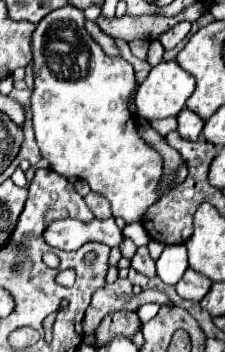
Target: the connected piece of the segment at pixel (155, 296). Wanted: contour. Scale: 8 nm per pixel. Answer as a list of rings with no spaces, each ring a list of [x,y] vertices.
[[[121,278],[113,284],[105,284],[103,288],[99,288],[95,292],[95,296],[85,312],[83,334],[93,336],[99,328],[99,322],[111,312],[115,312],[115,310],[133,310],[135,312],[139,306],[143,306],[147,302],[169,304],[171,300],[159,290],[143,290],[143,292],[135,294],[129,280],[121,280]]]

